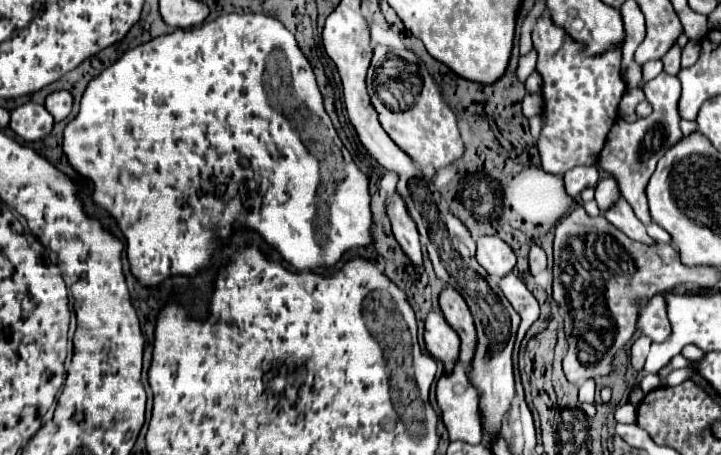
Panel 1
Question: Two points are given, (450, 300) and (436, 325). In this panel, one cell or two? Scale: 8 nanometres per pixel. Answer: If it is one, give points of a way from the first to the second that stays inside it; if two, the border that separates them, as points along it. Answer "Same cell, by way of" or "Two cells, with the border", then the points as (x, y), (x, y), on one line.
Two cells, with the border (439, 311), (447, 320), (449, 326), (459, 335), (460, 350), (458, 361)

